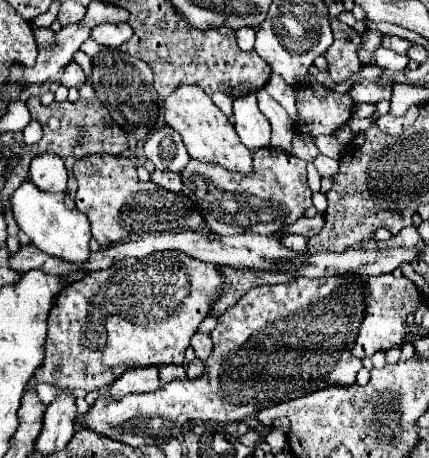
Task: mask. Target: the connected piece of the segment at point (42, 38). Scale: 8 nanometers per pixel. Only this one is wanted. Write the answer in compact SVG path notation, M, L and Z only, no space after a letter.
M31 23L31 27L33 27L33 33L35 33L35 39L37 39L37 45L39 47L49 47L49 45L55 45L57 41L55 41L55 31L51 29L51 27L35 27L33 23Z

